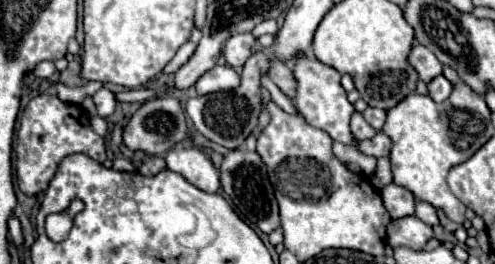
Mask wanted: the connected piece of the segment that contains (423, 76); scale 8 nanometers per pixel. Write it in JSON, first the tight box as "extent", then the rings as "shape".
{"extent":[408,42,442,82],"shape":[[[414,42],[408,60],[418,70],[418,76],[424,82],[430,82],[432,78],[442,74],[442,64],[438,62],[438,58],[432,54],[432,50],[428,50],[426,46],[420,46],[418,42]]]}

